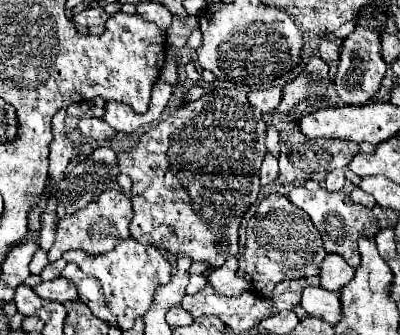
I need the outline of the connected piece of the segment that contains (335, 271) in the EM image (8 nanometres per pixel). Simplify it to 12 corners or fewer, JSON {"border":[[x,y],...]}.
{"border":[[327,254],[321,264],[321,286],[339,292],[353,278],[353,268]]}

